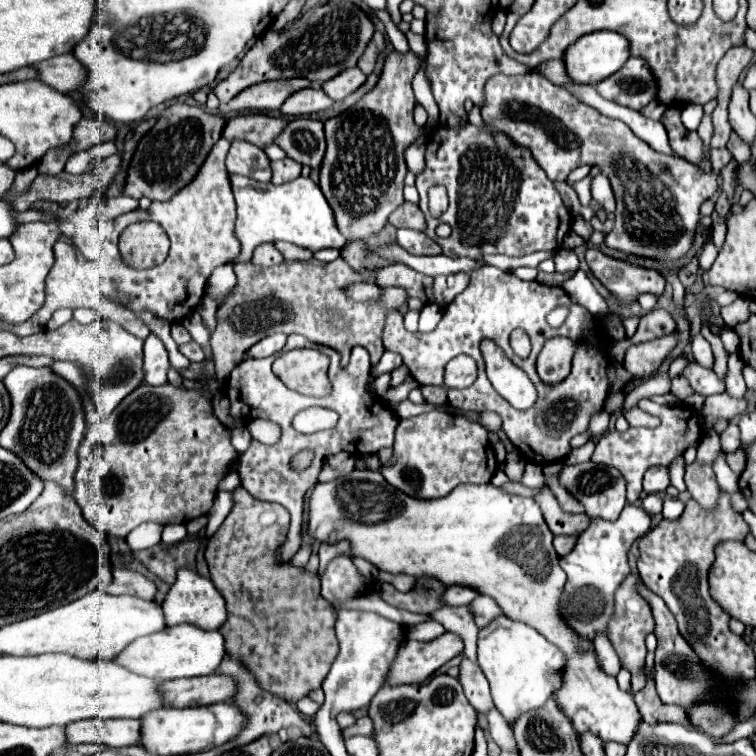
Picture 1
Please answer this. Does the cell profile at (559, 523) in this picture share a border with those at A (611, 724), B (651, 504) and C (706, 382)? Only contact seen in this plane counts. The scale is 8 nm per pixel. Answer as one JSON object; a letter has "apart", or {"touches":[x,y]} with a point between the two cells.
{"A":{"touches":[543,515]},"B":"apart","C":"apart"}

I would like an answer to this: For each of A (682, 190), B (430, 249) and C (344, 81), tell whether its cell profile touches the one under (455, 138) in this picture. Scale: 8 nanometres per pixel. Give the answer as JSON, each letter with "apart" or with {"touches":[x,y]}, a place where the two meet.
{"A":{"touches":[529,151]},"B":{"touches":[433,241]},"C":"apart"}

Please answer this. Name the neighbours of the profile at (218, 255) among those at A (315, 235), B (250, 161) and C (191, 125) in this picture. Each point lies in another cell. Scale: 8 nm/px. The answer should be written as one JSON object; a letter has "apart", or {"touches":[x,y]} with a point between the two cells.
{"A":{"touches":[235,218]},"B":{"touches":[225,156]},"C":{"touches":[193,176]}}

